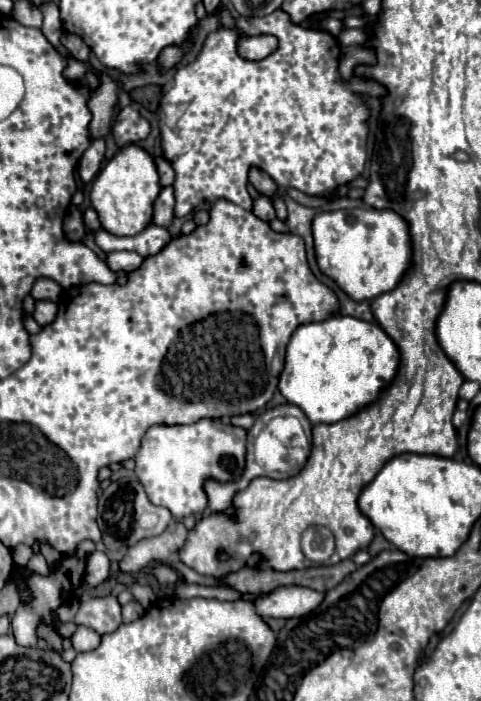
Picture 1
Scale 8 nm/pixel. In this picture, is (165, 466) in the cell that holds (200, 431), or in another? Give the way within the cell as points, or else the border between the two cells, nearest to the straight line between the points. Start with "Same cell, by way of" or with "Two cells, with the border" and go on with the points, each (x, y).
Same cell, by way of (198, 453), (162, 458)

